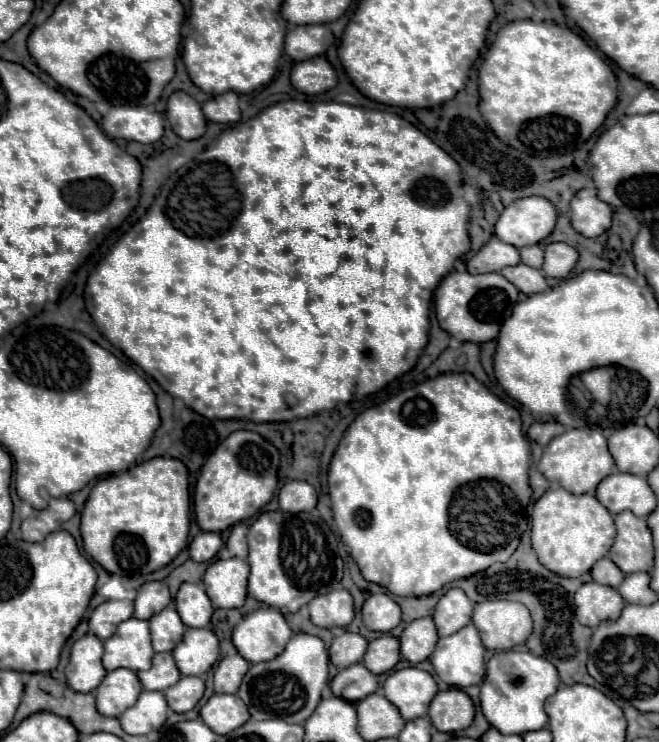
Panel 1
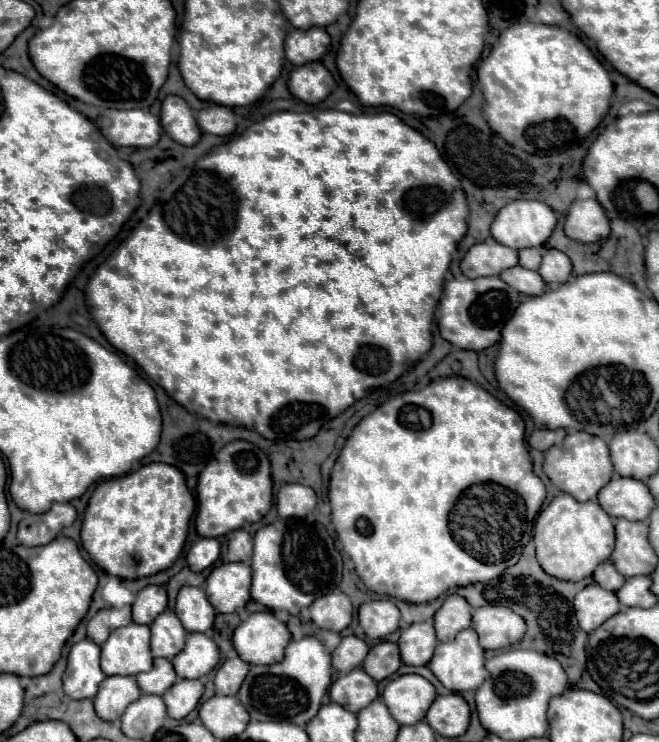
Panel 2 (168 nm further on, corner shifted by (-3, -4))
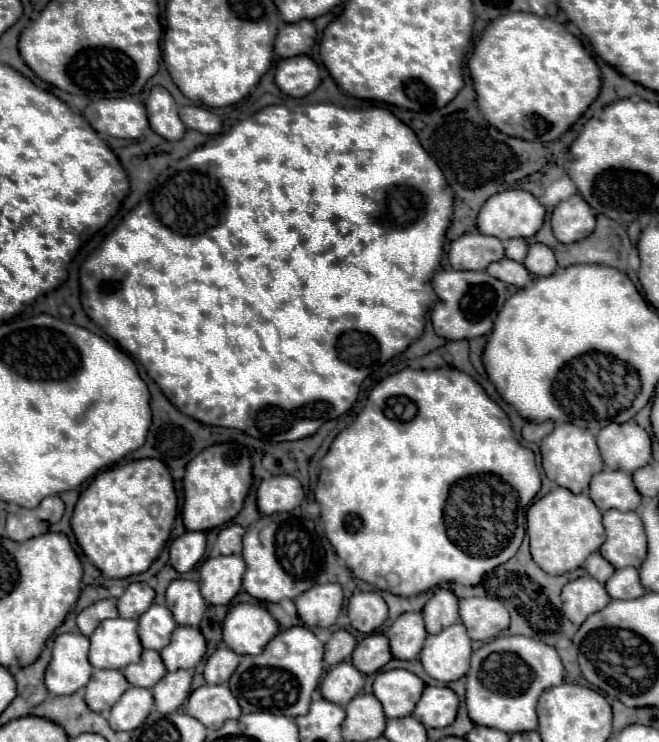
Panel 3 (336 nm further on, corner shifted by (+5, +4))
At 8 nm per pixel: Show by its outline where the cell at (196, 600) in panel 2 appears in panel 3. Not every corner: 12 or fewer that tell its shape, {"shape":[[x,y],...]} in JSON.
{"shape":[[174,580],[166,606],[180,626],[198,626],[206,602],[194,580]]}

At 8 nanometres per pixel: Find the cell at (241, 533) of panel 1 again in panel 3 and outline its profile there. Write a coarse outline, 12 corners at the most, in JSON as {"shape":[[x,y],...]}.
{"shape":[[228,524],[218,534],[222,554],[242,554],[244,528]]}

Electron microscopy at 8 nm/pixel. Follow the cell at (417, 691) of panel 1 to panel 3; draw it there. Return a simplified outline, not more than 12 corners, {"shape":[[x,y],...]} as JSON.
{"shape":[[408,670],[380,672],[374,696],[386,718],[410,716],[424,682]]}

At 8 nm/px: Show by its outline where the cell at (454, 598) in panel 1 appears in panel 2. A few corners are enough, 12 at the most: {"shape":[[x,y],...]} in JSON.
{"shape":[[450,594],[434,614],[438,640],[472,626],[472,606]]}

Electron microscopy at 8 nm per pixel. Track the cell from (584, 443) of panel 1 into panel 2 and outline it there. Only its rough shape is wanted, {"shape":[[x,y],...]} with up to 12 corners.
{"shape":[[574,432],[546,452],[544,474],[578,502],[612,470],[602,438]]}

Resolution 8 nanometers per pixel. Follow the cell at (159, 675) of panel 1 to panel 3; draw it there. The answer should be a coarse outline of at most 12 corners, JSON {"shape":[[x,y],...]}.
{"shape":[[157,651],[122,672],[132,686],[152,688],[166,674]]}

